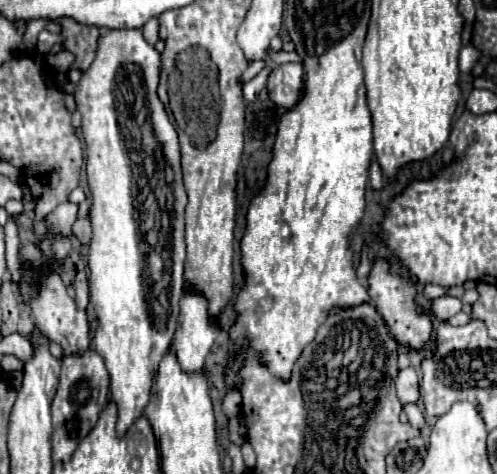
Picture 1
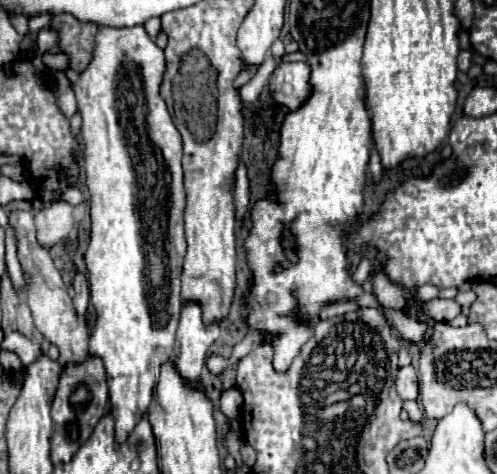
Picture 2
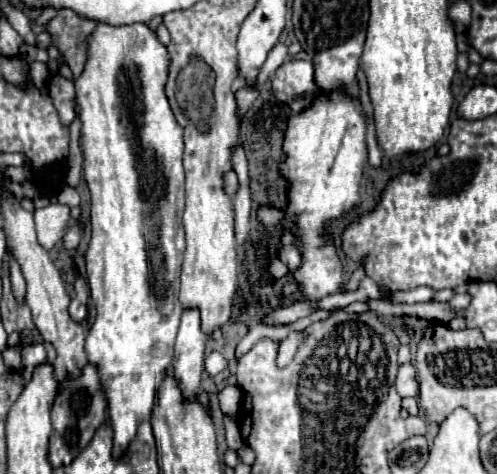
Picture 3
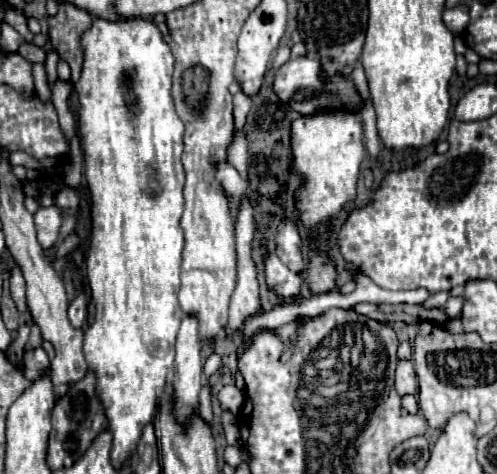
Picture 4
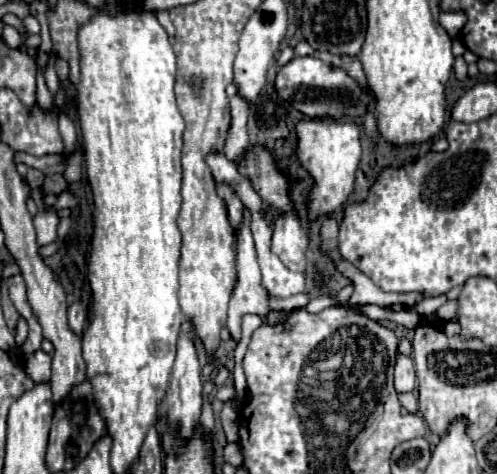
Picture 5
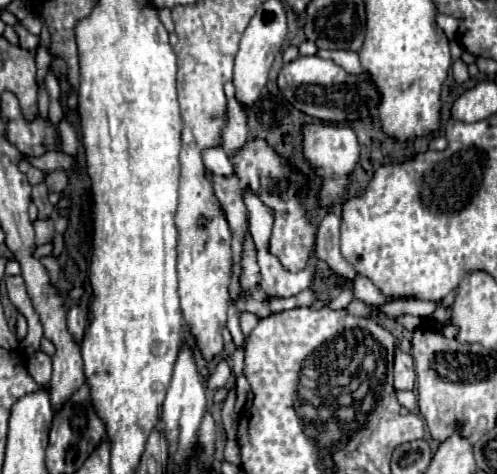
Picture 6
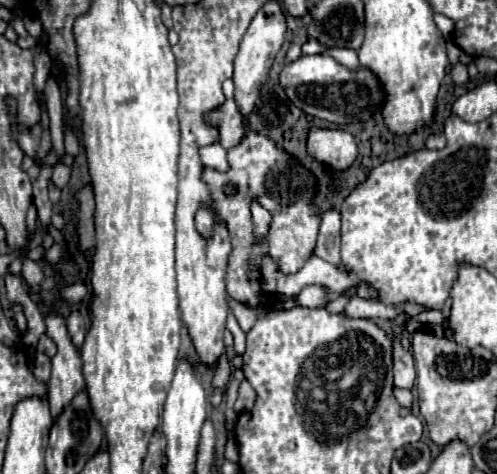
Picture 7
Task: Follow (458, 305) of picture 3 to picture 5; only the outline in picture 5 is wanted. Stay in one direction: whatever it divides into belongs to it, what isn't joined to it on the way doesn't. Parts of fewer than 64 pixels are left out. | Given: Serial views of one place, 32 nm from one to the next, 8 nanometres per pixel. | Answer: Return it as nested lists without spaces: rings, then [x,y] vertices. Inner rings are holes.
[[[452,300],[452,302],[446,302],[444,306],[440,306],[440,308],[436,310],[436,316],[438,316],[442,322],[448,322],[448,320],[452,320],[452,318],[454,318],[454,314],[456,314],[456,300]]]

